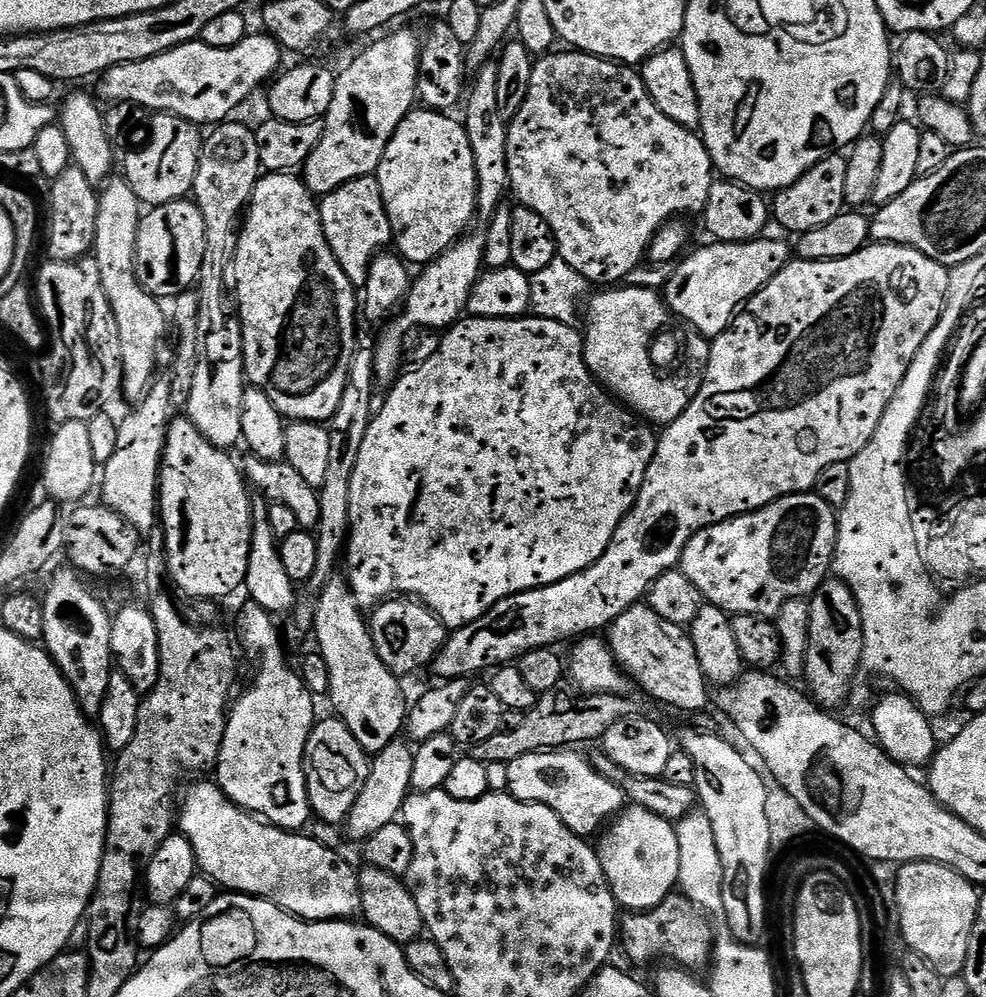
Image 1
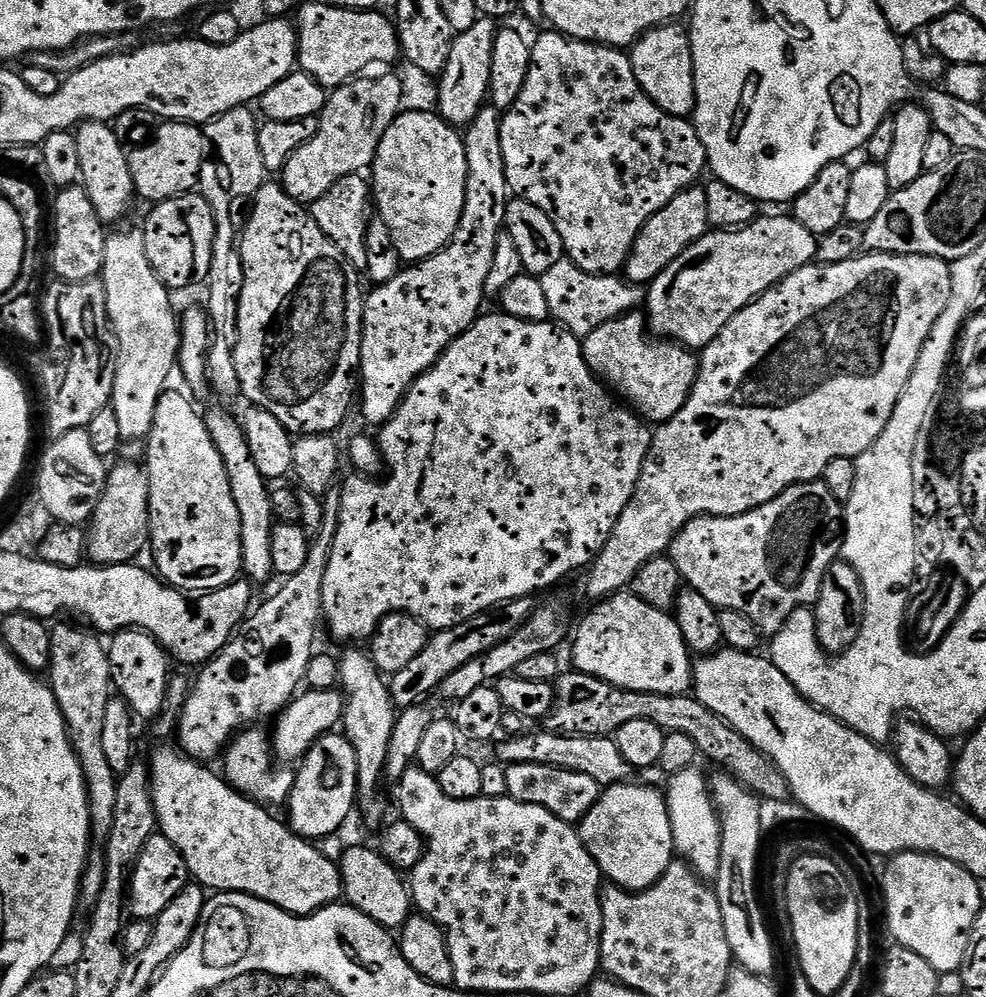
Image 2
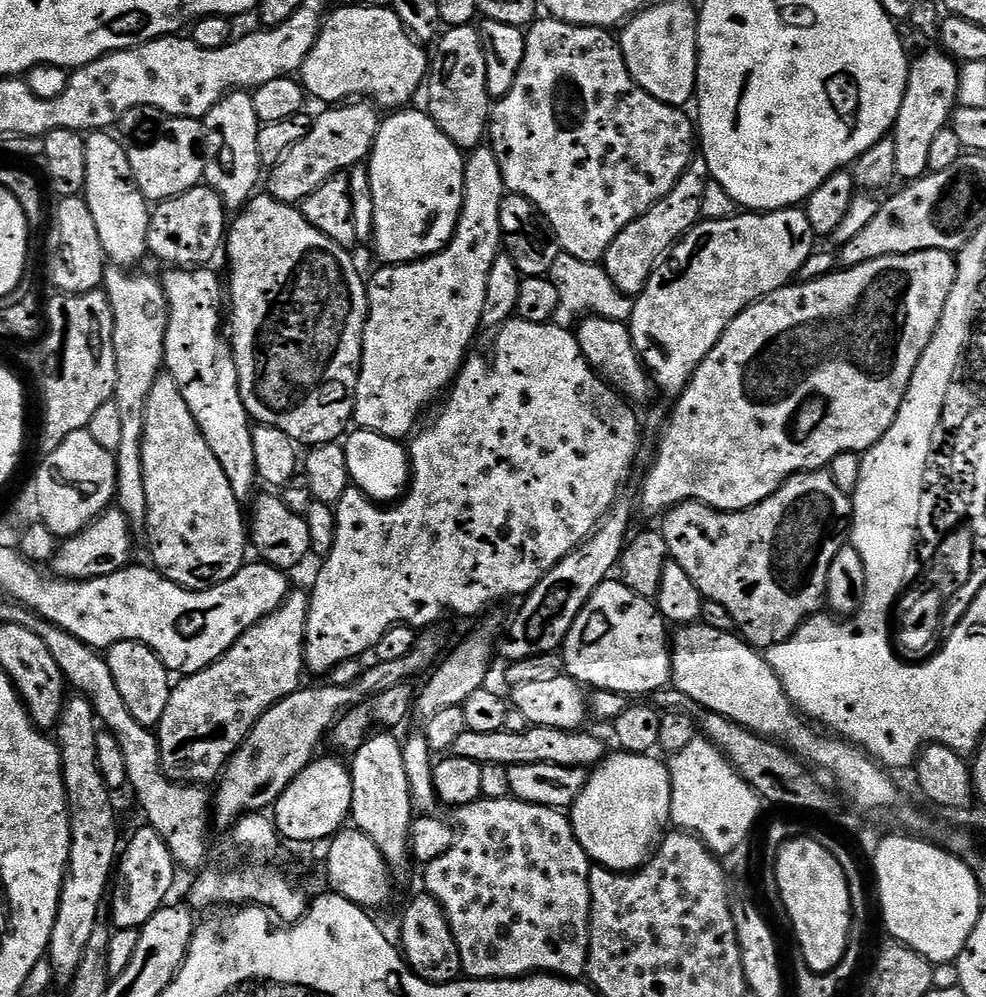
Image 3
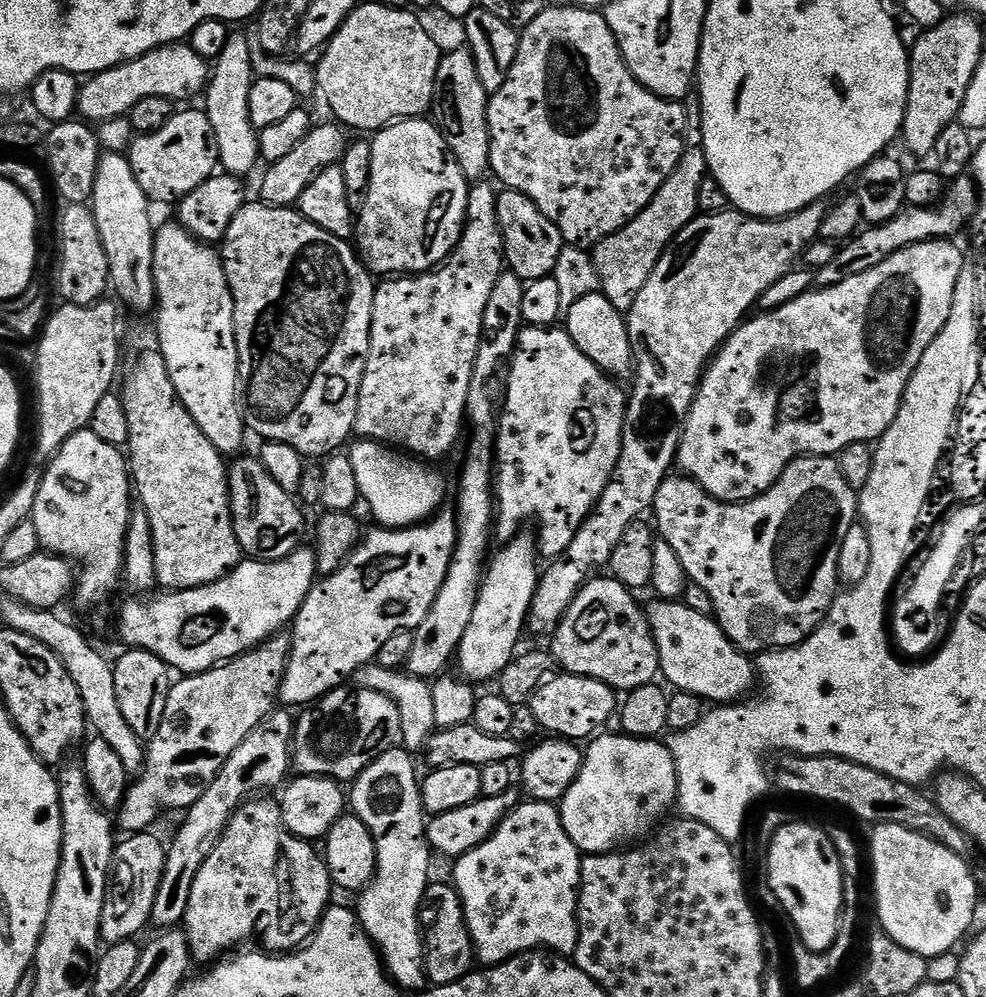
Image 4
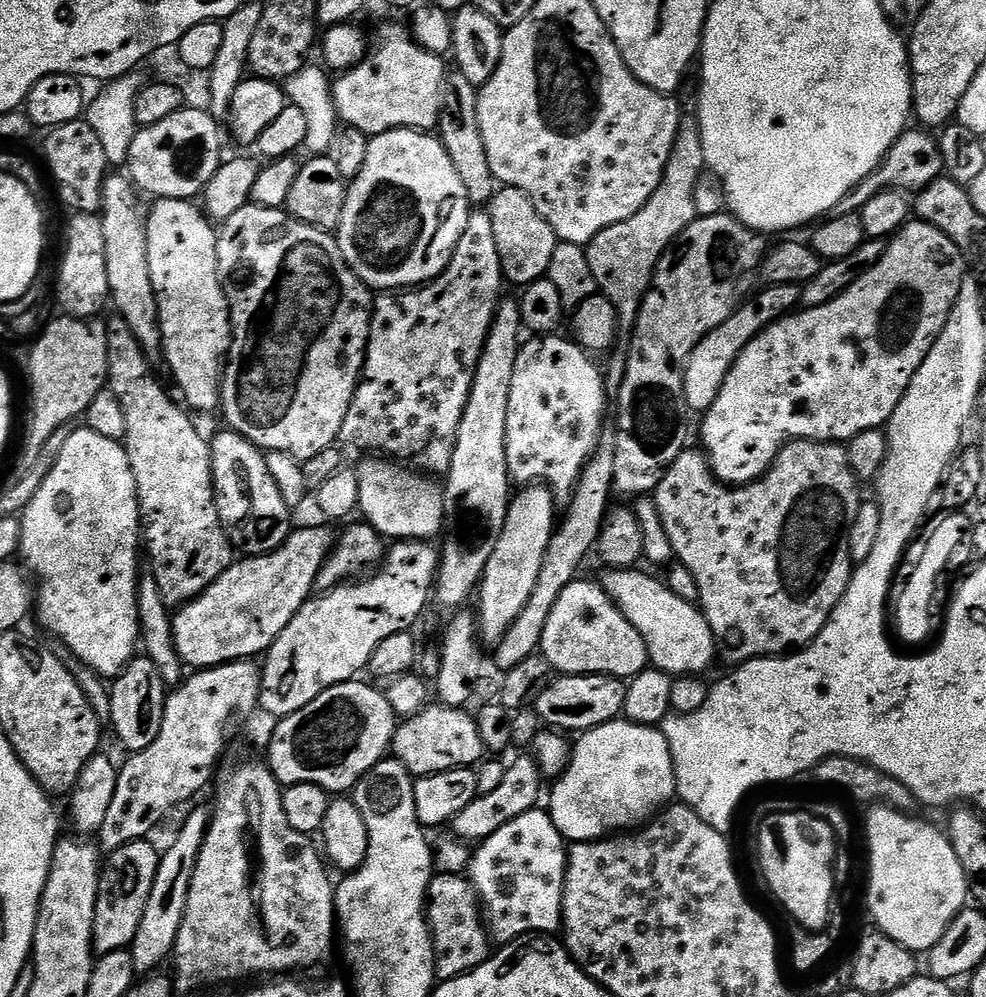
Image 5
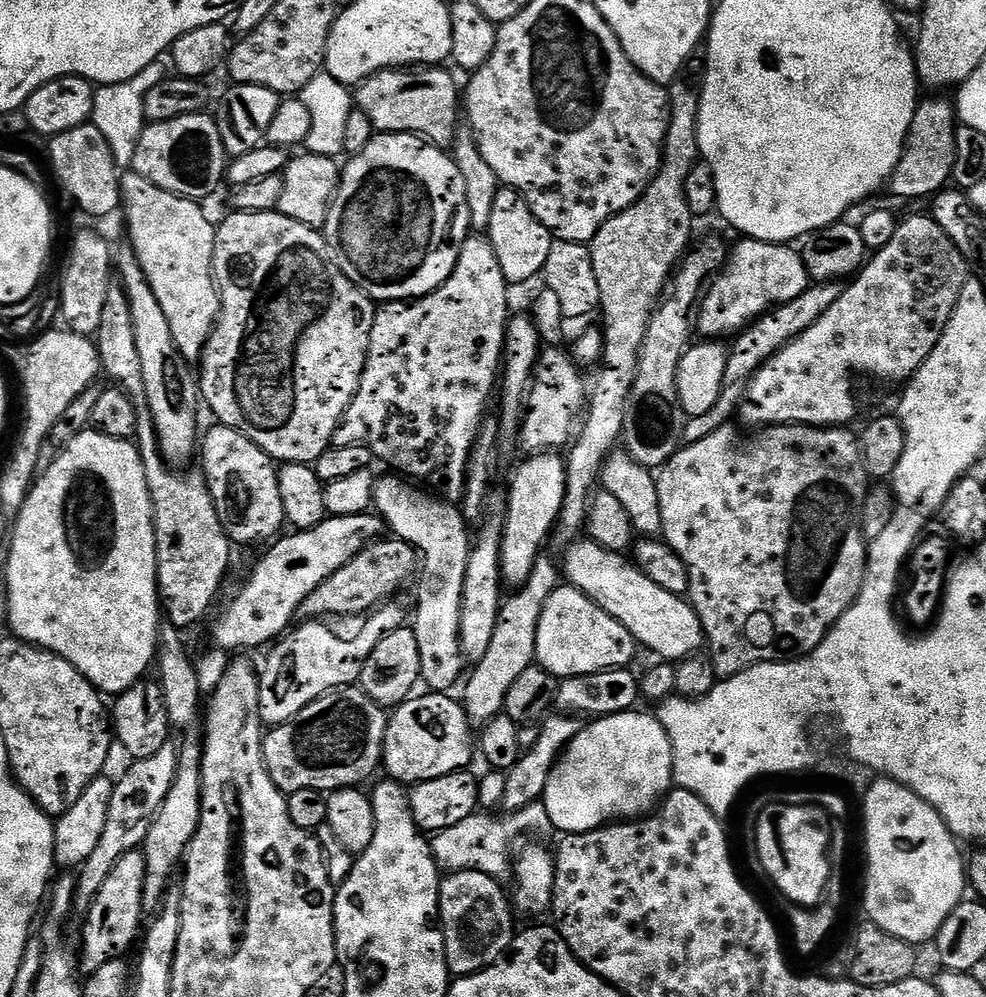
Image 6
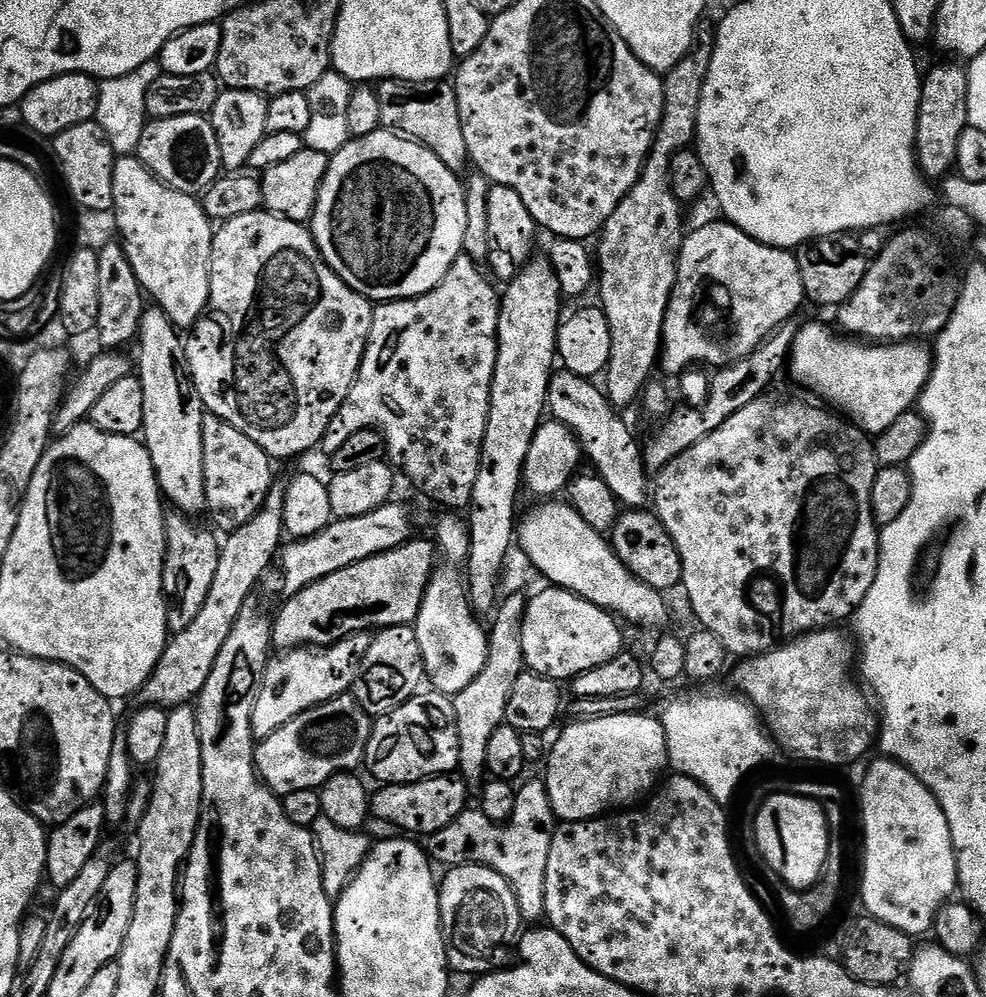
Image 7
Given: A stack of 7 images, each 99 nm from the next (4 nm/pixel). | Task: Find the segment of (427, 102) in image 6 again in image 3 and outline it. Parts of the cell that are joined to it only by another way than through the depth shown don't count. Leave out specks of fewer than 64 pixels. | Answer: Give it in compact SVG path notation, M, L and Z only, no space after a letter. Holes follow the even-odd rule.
M349 3L345 8L329 11L328 15L324 17L324 23L320 26L320 33L314 42L314 46L310 50L310 54L306 58L306 62L300 68L298 79L304 86L305 93L309 97L312 96L316 100L321 100L324 106L336 106L341 102L351 101L353 98L367 98L369 101L375 102L381 109L384 110L400 110L408 104L416 96L416 91L423 89L426 84L426 77L430 71L430 56L429 53L424 53L425 45L421 41L416 40L408 33L406 26L398 18L398 14L392 11L391 7L387 8L363 8L362 6L354 6Z

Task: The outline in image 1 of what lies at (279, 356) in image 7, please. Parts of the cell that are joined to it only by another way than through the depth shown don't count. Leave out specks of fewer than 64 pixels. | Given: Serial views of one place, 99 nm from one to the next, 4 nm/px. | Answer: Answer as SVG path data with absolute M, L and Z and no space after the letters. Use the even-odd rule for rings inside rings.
M269 172L257 180L252 198L246 205L246 215L236 241L236 256L232 259L231 275L236 280L236 300L240 303L238 319L244 329L244 374L247 383L254 388L260 388L274 402L274 406L284 416L285 421L295 422L305 420L315 424L324 424L332 419L334 410L338 410L338 402L342 402L342 390L346 390L346 378L350 374L350 362L356 353L356 316L358 320L358 288L346 278L342 266L338 266L338 258L330 250L324 237L320 221L320 206L317 197L307 188L303 179L292 172Z

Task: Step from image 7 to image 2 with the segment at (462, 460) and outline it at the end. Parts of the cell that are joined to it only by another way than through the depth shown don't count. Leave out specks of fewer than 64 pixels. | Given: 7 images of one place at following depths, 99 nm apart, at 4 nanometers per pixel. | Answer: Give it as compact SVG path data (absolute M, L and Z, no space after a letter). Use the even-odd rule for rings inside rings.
M486 106L480 111L478 116L474 118L472 124L467 125L466 131L463 133L464 149L466 150L466 202L462 206L462 218L458 222L455 234L452 235L452 241L446 248L440 252L435 252L430 258L425 260L417 260L409 263L407 266L401 267L399 274L394 278L390 278L390 282L385 284L377 284L367 293L364 302L364 329L362 330L362 342L360 343L360 367L358 369L358 408L360 404L360 412L375 426L382 426L390 417L398 410L398 406L404 400L404 395L410 390L413 382L417 380L424 372L429 372L438 362L438 358L450 346L450 342L454 342L454 338L458 338L465 332L471 324L481 315L480 307L484 304L484 292L488 288L488 279L490 278L490 262L494 262L494 246L498 242L500 233L504 227L504 219L506 218L506 206L510 199L508 191L508 183L506 182L506 162L502 162L502 130L500 129L501 113L495 108Z

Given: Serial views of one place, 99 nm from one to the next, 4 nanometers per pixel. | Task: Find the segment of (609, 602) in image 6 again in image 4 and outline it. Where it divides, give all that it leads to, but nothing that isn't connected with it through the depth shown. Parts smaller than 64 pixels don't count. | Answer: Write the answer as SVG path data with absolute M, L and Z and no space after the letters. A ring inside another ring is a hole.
M657 599L655 603L646 608L648 625L658 646L663 679L668 679L675 691L689 692L705 702L713 700L716 706L739 701L753 691L758 672L753 661L748 661L749 653L733 646L712 616L698 614L698 610L675 600Z

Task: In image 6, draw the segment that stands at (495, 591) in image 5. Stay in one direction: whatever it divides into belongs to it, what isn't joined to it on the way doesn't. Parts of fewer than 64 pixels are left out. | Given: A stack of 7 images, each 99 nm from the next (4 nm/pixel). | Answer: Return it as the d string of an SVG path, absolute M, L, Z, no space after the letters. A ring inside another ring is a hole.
M555 451L543 454L532 454L527 457L528 461L516 472L512 485L506 488L508 511L504 516L504 537L502 538L502 550L500 551L500 575L505 585L519 586L530 578L530 570L534 566L537 556L541 555L544 543L548 540L552 528L557 527L562 510L562 502L566 498L566 470L568 465L563 455Z

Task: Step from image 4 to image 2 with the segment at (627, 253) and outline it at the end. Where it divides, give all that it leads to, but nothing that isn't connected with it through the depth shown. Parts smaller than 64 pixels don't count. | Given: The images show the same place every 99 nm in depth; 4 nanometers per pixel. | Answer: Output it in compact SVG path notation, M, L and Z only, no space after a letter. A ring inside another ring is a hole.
M693 186L685 192L679 192L671 202L662 206L662 210L658 210L658 214L654 214L646 222L646 226L642 226L632 252L628 255L627 279L633 284L645 286L651 284L654 278L658 278L658 274L666 270L666 266L670 266L670 262L674 262L674 258L678 258L678 254L682 254L685 248L698 242L698 238L705 236L708 231L710 225L706 214L706 194L703 187Z

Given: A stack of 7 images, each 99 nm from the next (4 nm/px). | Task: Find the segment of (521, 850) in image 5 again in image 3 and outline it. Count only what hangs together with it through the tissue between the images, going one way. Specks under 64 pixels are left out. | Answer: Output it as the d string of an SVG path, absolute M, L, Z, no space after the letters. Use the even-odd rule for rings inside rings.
M509 798L506 800L486 800L478 799L474 803L468 804L464 808L455 809L454 819L455 827L458 831L455 833L455 840L453 845L441 857L436 861L431 861L423 869L424 871L424 888L423 891L427 895L433 896L434 899L440 903L442 910L446 914L446 918L450 922L450 930L454 934L456 939L456 945L458 946L458 954L460 955L460 961L462 962L462 973L467 979L470 980L514 980L517 976L531 976L533 974L551 974L554 976L567 976L569 978L580 978L587 973L588 970L588 947L590 946L590 910L592 909L592 903L590 902L590 874L592 873L593 865L590 863L586 850L582 850L582 846L578 842L578 838L574 834L572 829L572 821L563 811L555 808L547 808L541 804L528 804L525 800L517 800L515 798Z

